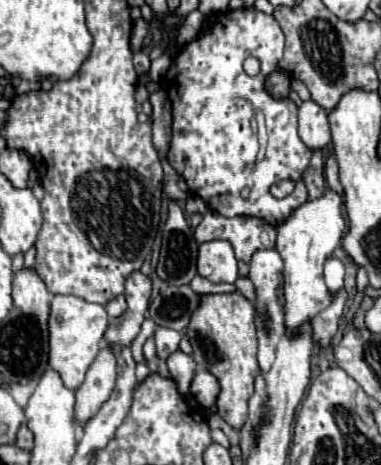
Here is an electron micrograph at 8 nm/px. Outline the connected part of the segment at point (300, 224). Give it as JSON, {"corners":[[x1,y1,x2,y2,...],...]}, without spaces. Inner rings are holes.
{"corners":[[326,190,322,198,302,204,282,226,278,226,276,250,284,260,284,326,288,336,296,336,304,322,310,322,332,302,322,270,326,258,332,256,334,248,340,244,344,232,344,218,340,212,342,202,342,194]]}

